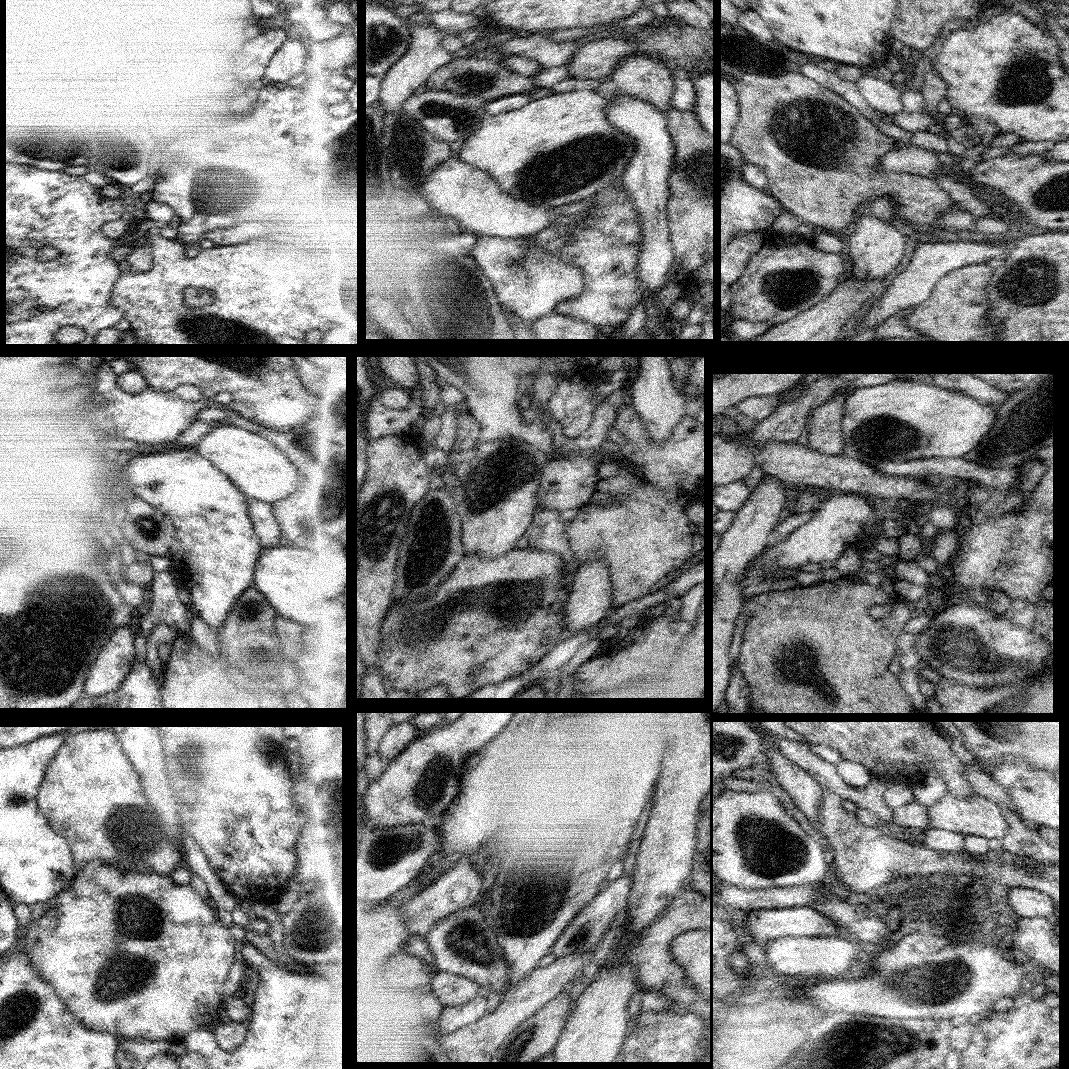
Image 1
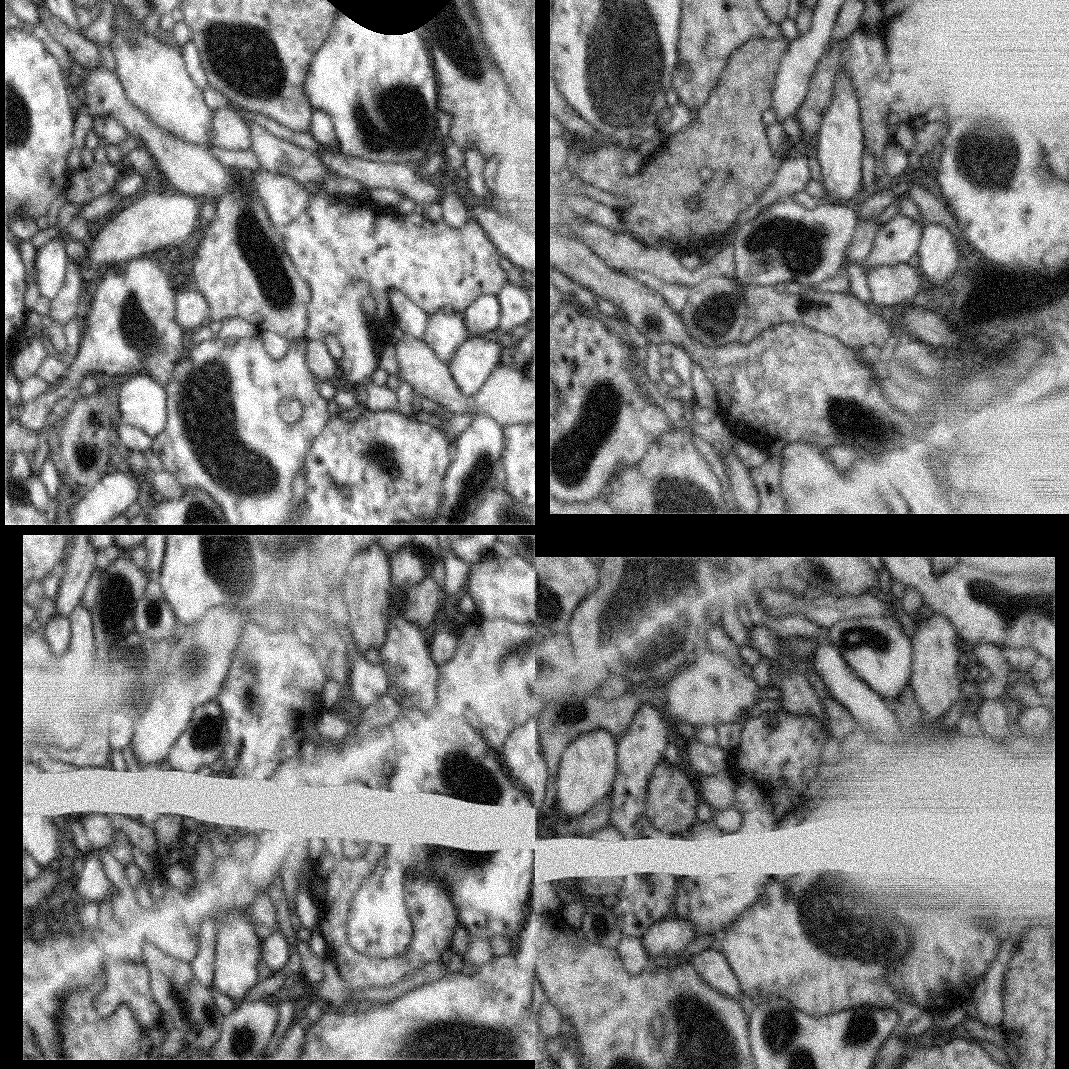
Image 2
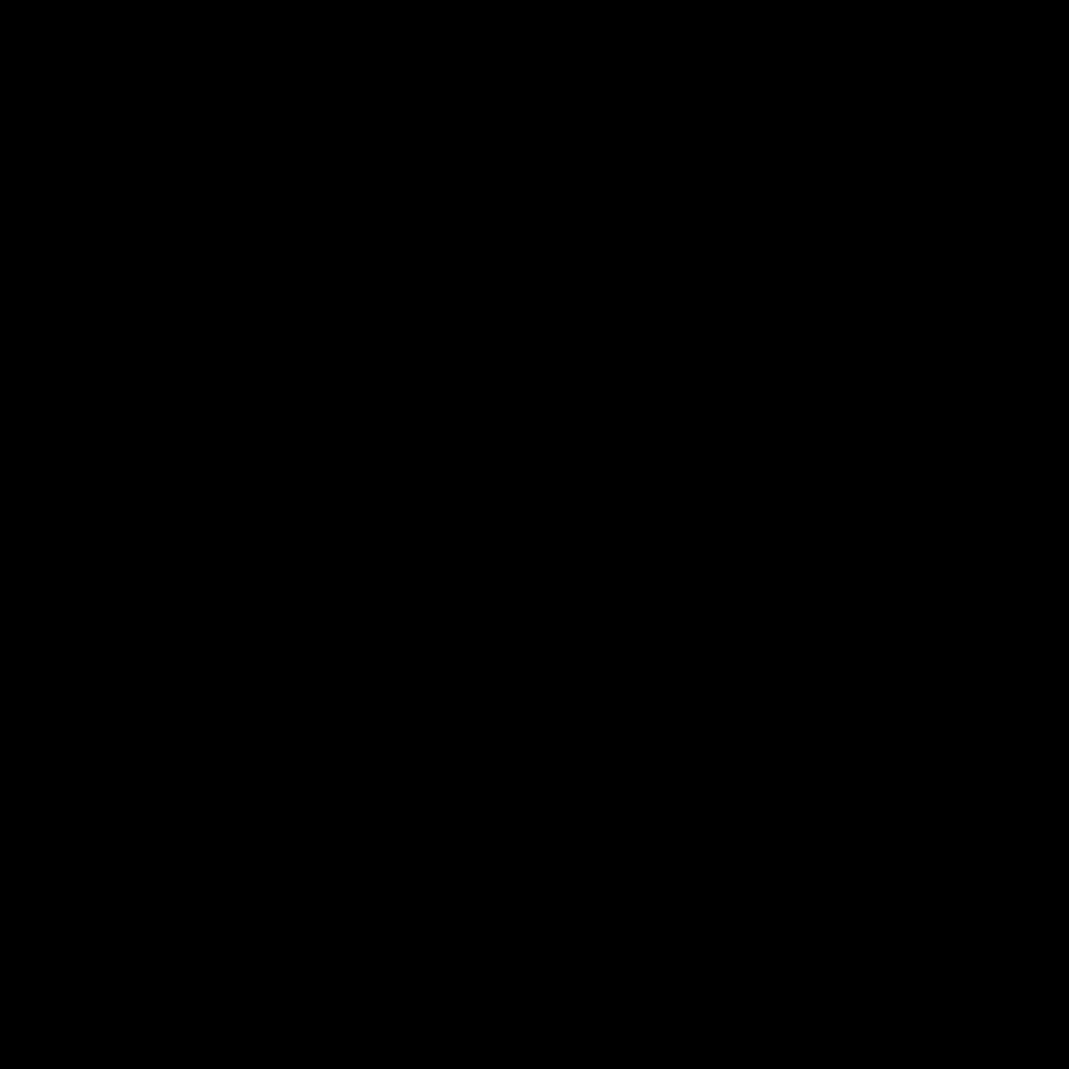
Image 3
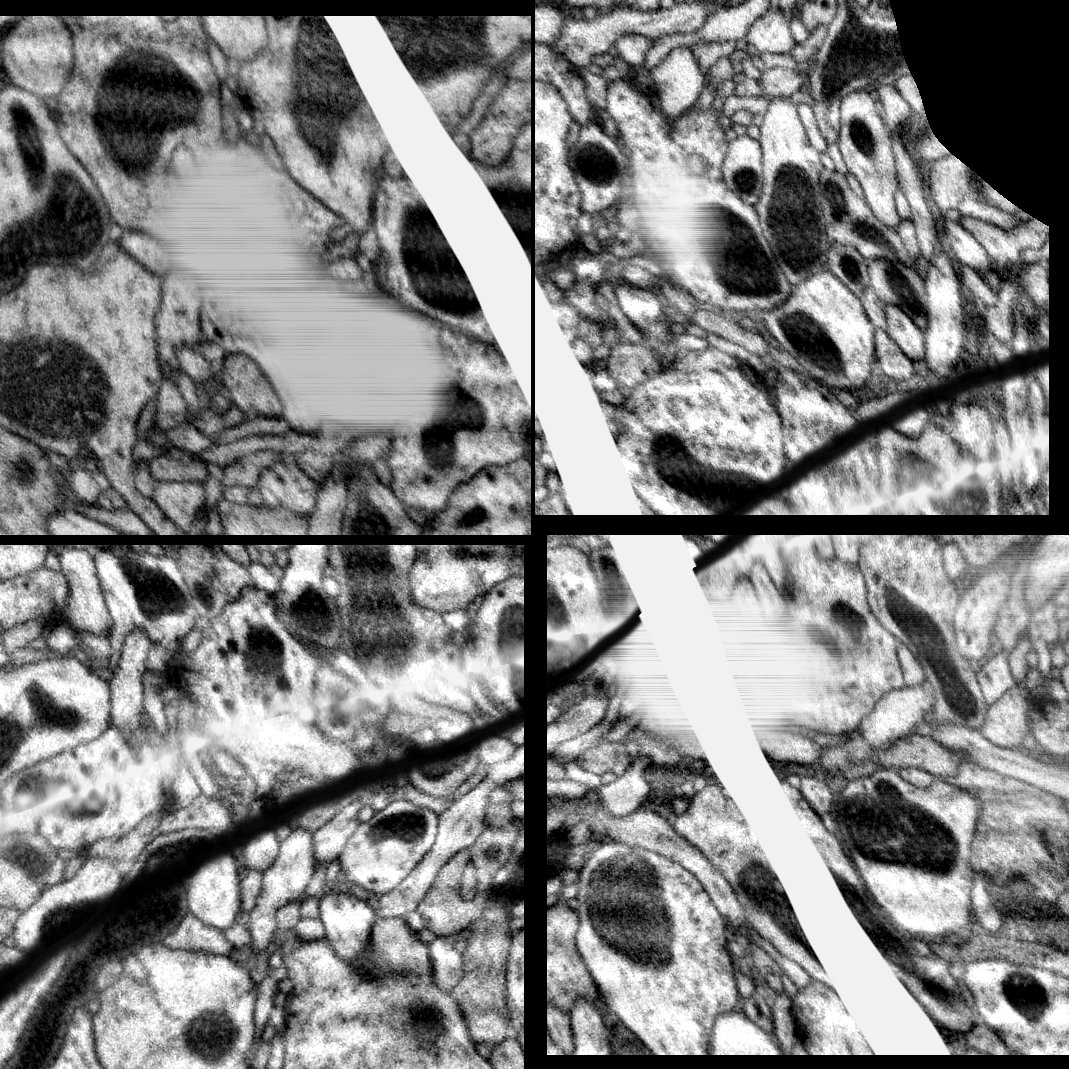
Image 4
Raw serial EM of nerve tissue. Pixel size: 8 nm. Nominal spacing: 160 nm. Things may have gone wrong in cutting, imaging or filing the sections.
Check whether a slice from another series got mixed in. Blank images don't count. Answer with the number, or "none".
none

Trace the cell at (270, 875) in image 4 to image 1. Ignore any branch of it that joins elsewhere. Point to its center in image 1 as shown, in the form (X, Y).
(772, 924)

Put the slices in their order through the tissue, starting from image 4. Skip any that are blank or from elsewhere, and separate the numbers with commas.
4, 2, 1

